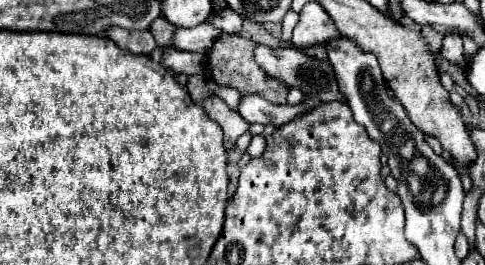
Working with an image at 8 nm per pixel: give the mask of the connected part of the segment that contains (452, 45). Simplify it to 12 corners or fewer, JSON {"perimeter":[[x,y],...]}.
{"perimeter":[[446,35],[440,51],[448,61],[462,65],[460,35]]}

